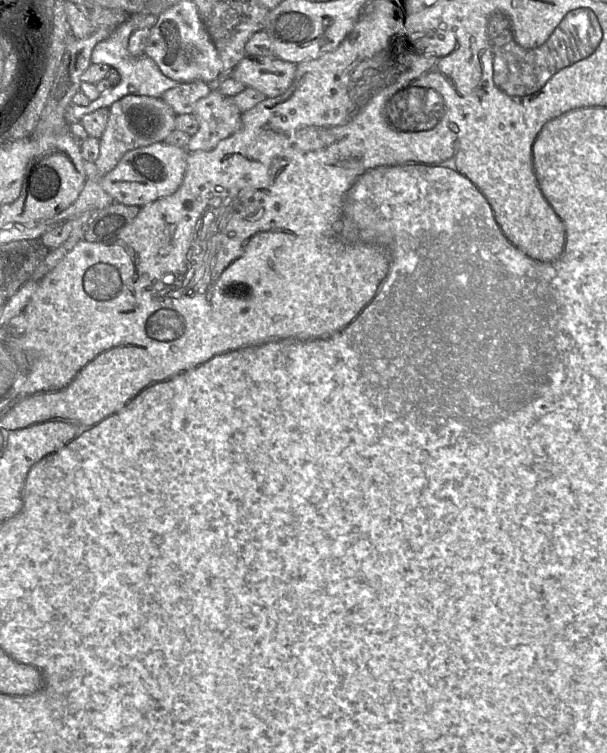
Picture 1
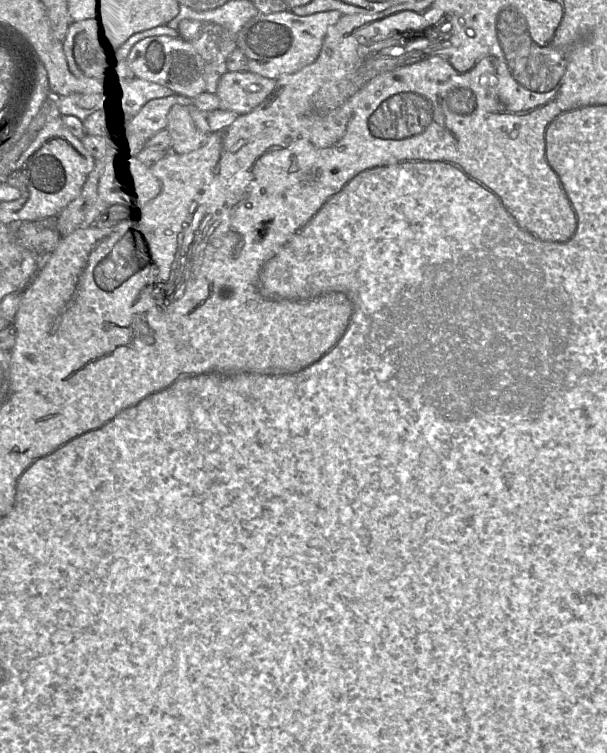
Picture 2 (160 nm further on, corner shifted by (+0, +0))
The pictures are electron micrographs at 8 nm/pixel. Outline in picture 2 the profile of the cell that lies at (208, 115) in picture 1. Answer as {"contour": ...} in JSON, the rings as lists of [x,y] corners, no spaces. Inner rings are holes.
{"contour":[[[174,105],[168,113],[166,129],[172,138],[171,151],[187,153],[202,147],[209,133],[200,130],[190,114],[190,105]]]}

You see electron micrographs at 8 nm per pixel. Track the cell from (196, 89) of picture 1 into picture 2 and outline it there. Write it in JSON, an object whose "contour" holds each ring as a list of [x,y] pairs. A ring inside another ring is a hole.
{"contour":[[[173,93],[149,101],[142,111],[135,113],[136,124],[146,138],[151,138],[167,127],[168,113],[174,105],[193,105],[193,99]]]}

